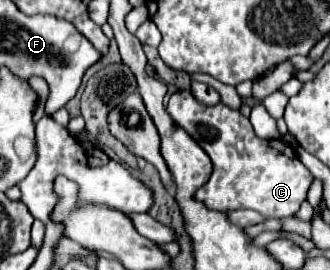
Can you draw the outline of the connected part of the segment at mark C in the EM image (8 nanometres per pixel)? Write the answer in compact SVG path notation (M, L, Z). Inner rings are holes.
M190 90L174 92L166 112L176 126L186 130L202 146L214 164L210 180L196 192L196 198L210 210L248 208L268 218L292 218L298 212L314 176L288 142L258 138L250 120L240 110L232 110L222 102L206 106Z

